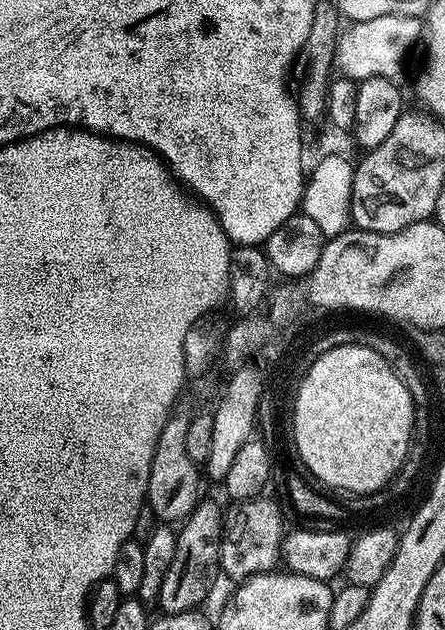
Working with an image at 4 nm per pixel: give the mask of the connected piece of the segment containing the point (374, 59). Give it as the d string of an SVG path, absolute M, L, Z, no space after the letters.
M377 16L373 20L357 22L348 25L348 27L348 30L346 27L339 35L334 65L342 77L356 80L372 78L373 76L381 76L382 78L392 80L402 79L403 65L407 62L407 53L409 53L418 42L420 45L421 39L425 34L424 23L418 18L410 18L409 16Z

